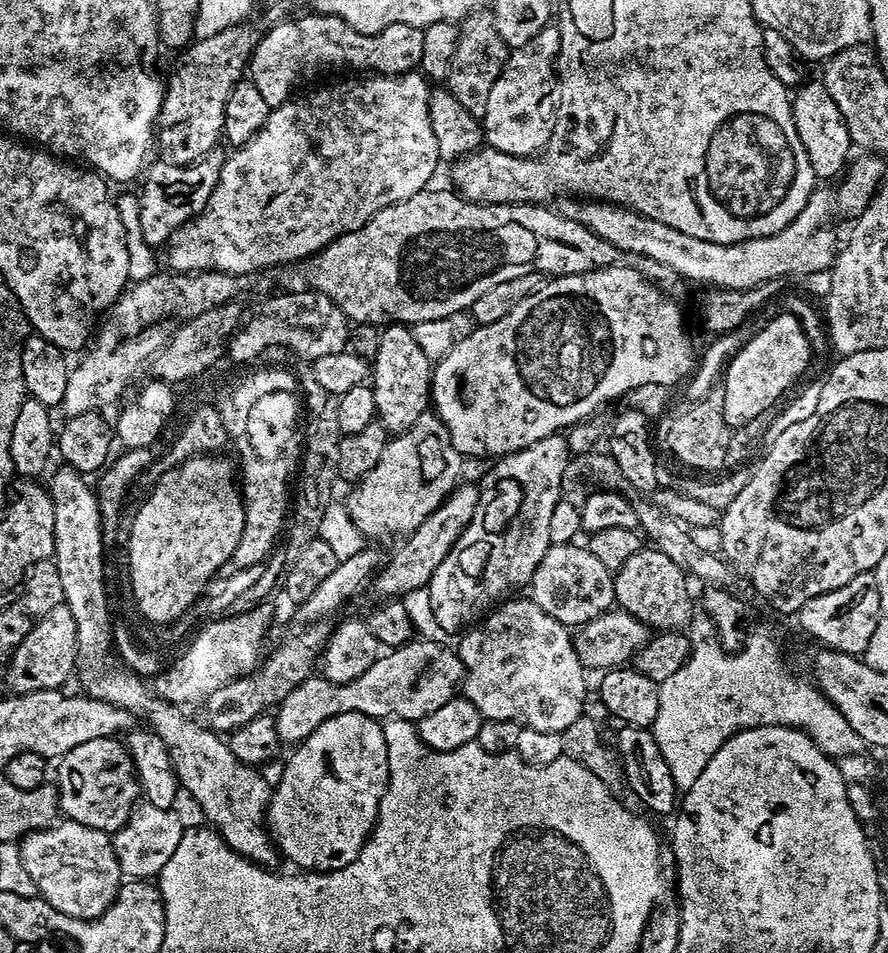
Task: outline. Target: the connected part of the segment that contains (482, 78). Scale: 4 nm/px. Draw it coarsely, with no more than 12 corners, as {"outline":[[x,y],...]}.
{"outline":[[491,11],[459,25],[446,88],[480,122],[510,49]]}

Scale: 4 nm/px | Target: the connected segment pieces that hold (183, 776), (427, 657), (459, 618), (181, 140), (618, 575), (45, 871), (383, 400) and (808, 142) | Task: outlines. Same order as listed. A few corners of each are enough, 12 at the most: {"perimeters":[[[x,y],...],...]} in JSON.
{"perimeters":[[[47,481],[80,684],[166,742],[179,787],[253,864],[273,789],[114,651],[93,485]],[[426,638],[354,682],[308,676],[275,709],[285,745],[340,713],[413,722],[455,697],[459,653]],[[570,453],[501,456],[426,585],[437,629],[531,585]],[[243,22],[183,49],[158,148],[192,164],[221,143],[226,98],[258,32]],[[655,548],[613,575],[617,607],[658,632],[692,618],[687,575]],[[64,818],[19,841],[40,899],[99,920],[122,883],[112,836]],[[409,325],[381,331],[370,365],[378,423],[429,411],[434,362]],[[820,82],[791,101],[817,181],[835,181],[854,148],[838,102]]]}

